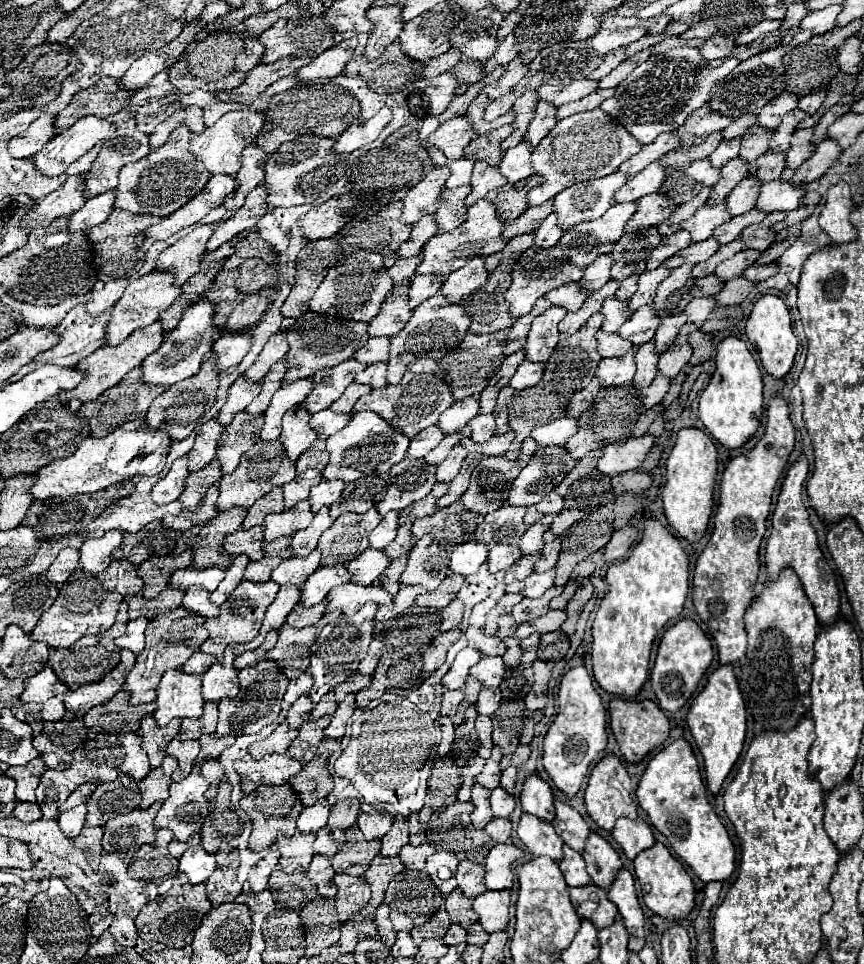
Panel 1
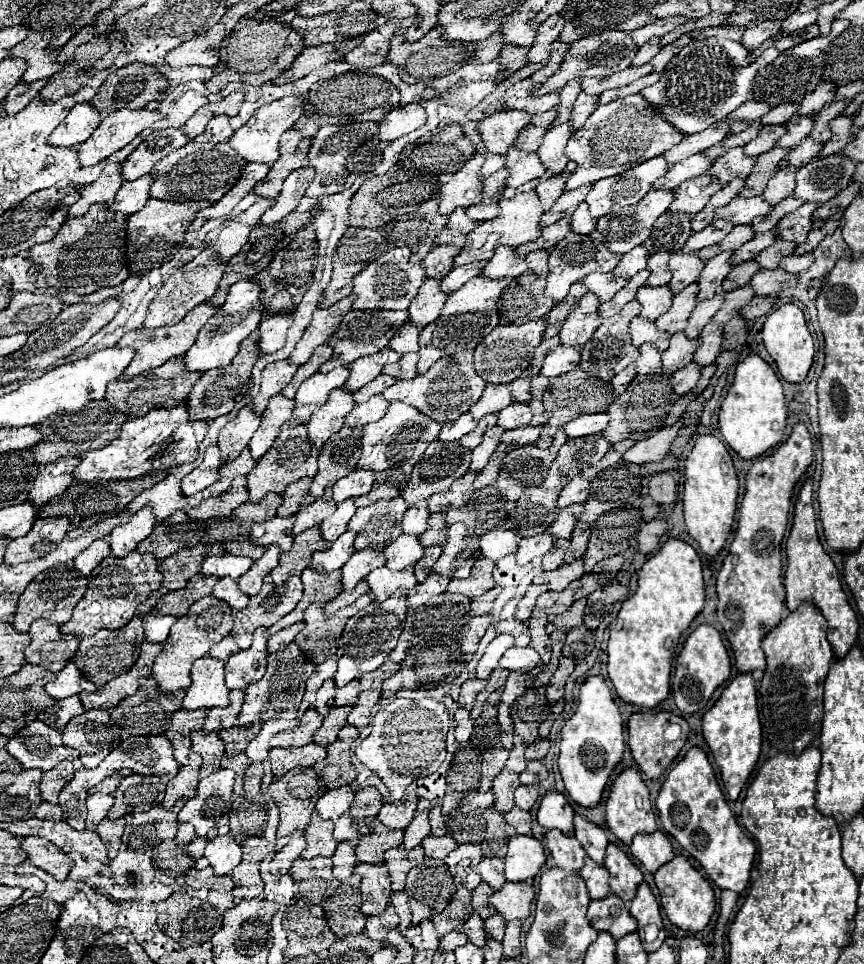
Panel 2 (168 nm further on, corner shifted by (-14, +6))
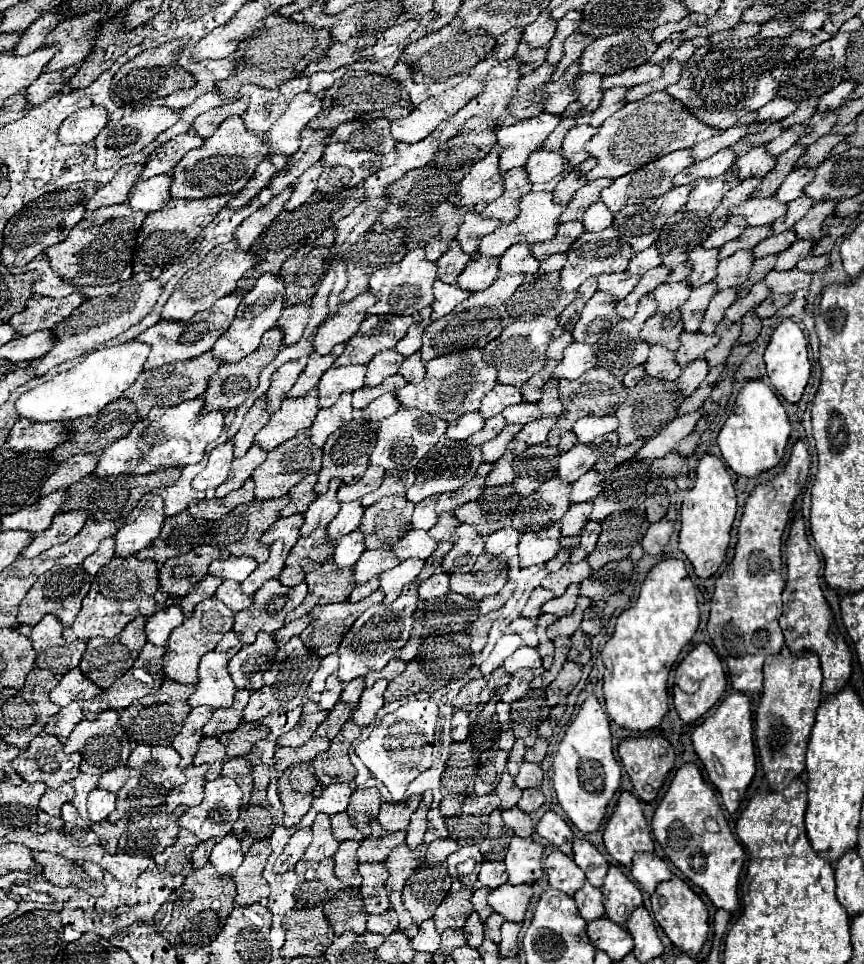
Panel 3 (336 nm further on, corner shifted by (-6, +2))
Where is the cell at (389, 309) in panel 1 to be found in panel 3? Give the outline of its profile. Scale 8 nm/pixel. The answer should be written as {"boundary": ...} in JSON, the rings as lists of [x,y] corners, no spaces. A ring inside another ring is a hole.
{"boundary":[[[434,281],[434,301],[430,305],[432,307],[430,319],[436,321],[436,319],[448,315],[466,297],[468,297],[468,291],[462,291],[456,285],[446,285],[442,281]]]}

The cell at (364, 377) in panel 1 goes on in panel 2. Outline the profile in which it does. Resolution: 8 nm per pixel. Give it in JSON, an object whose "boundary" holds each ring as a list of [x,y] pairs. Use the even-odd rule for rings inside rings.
{"boundary":[[[408,353],[408,355],[402,355],[402,359],[398,363],[392,363],[388,365],[388,369],[384,369],[386,375],[392,375],[396,379],[414,379],[418,375],[416,371],[416,363],[418,363],[420,355],[418,353]]]}

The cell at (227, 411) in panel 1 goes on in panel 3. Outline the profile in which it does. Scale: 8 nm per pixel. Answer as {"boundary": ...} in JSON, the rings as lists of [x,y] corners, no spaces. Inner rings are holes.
{"boundary":[[[290,361],[290,363],[284,363],[276,373],[272,373],[270,389],[264,395],[264,397],[268,397],[268,413],[276,413],[276,409],[280,409],[282,399],[292,389],[292,385],[296,383],[296,377],[302,373],[302,369],[304,369],[304,365],[300,361]]]}

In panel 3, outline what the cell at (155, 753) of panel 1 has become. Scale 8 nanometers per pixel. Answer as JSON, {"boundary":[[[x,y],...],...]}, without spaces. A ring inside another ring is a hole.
{"boundary":[[[196,707],[188,713],[188,717],[184,719],[182,731],[174,737],[172,747],[180,753],[180,769],[186,769],[192,763],[192,757],[198,749],[198,743],[202,739],[202,727],[204,723],[212,717],[212,709],[210,707]]]}

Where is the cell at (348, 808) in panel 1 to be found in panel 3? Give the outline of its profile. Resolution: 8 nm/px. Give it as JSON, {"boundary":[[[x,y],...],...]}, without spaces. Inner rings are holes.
{"boundary":[[[356,789],[348,803],[348,817],[354,827],[364,827],[372,819],[376,819],[380,809],[380,793],[378,789]]]}

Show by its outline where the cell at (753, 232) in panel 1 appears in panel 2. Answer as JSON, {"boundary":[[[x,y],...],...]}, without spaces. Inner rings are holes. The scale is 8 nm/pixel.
{"boundary":[[[804,203],[798,211],[794,213],[788,213],[780,223],[778,223],[778,233],[780,233],[780,239],[786,239],[786,241],[796,241],[796,243],[804,243],[806,241],[806,235],[810,233],[812,229],[812,215],[814,211],[818,209],[816,203]]]}

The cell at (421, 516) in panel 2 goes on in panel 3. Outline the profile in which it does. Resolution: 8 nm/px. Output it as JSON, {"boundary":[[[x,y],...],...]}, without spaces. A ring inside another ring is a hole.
{"boundary":[[[428,497],[428,499],[424,499],[424,501],[420,501],[416,505],[416,509],[412,513],[412,525],[414,525],[414,529],[428,531],[436,523],[438,515],[434,513],[434,505],[436,505],[436,497]]]}

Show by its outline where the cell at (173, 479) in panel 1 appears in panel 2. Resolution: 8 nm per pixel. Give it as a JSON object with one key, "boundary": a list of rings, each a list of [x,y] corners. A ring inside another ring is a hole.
{"boundary":[[[210,445],[204,453],[204,463],[198,465],[192,473],[188,473],[182,479],[182,493],[184,495],[192,495],[196,491],[202,491],[206,487],[210,487],[212,483],[216,483],[220,479],[220,449],[216,445]]]}

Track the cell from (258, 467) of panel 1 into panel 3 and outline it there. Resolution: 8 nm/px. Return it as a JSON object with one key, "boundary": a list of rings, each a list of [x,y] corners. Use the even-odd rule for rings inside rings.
{"boundary":[[[302,429],[300,433],[296,433],[296,437],[284,441],[282,445],[278,445],[276,449],[272,449],[266,457],[266,461],[262,465],[258,465],[252,473],[252,479],[256,483],[254,489],[254,497],[256,499],[274,499],[274,497],[284,497],[292,485],[300,483],[304,477],[318,473],[322,467],[322,449],[314,447],[310,443],[310,431]]]}

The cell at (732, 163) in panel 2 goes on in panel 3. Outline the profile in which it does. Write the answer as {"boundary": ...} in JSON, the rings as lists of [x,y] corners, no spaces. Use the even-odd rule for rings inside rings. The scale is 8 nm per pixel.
{"boundary":[[[756,147],[750,149],[746,155],[738,157],[734,161],[734,171],[740,179],[748,179],[748,177],[762,177],[766,175],[772,167],[776,165],[776,157],[770,157],[764,147]]]}

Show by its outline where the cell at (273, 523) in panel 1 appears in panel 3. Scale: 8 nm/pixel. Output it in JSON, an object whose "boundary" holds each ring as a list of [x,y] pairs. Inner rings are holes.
{"boundary":[[[332,479],[330,481],[330,489],[326,495],[316,497],[316,501],[312,501],[312,505],[308,505],[306,513],[304,513],[304,525],[300,527],[300,535],[308,535],[310,531],[318,529],[318,527],[326,527],[338,513],[340,503],[336,501],[336,491],[340,487],[340,479]]]}

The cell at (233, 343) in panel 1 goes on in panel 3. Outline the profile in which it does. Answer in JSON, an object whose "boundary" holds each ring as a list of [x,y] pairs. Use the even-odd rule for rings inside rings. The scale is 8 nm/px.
{"boundary":[[[298,303],[298,305],[284,309],[284,313],[280,315],[280,321],[278,321],[278,329],[284,333],[286,347],[294,345],[302,337],[308,317],[310,317],[310,307],[306,303]]]}

